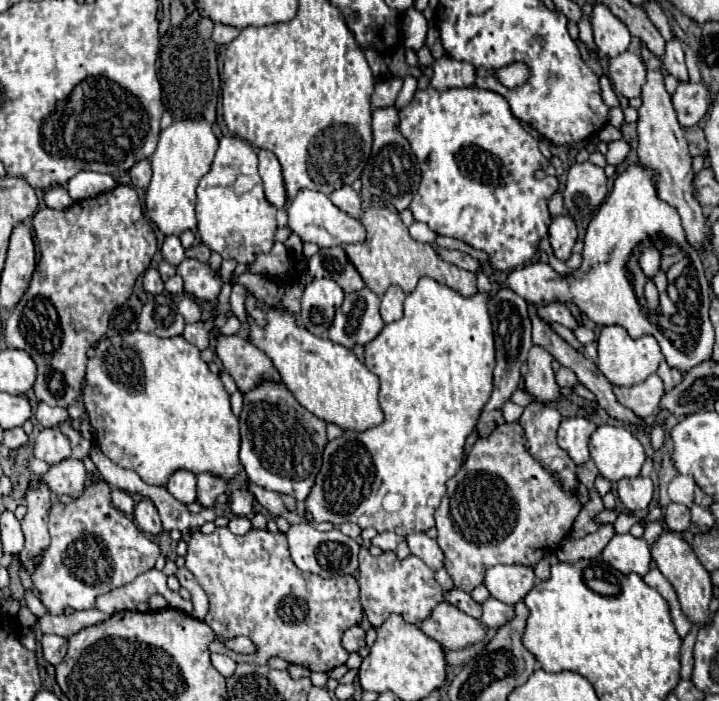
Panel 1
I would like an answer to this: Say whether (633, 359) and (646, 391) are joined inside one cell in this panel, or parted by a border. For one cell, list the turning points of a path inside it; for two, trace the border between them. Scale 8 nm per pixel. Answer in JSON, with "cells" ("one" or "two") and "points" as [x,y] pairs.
{"cells":"two","points":[[614,386],[635,386],[635,384],[640,384],[641,382],[644,382],[649,376],[651,376],[651,374],[656,373]]}

